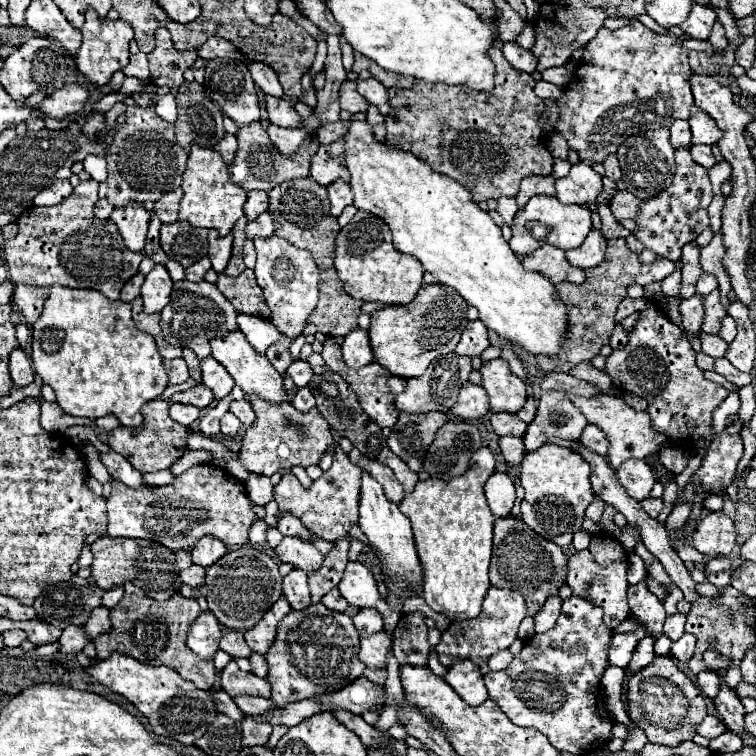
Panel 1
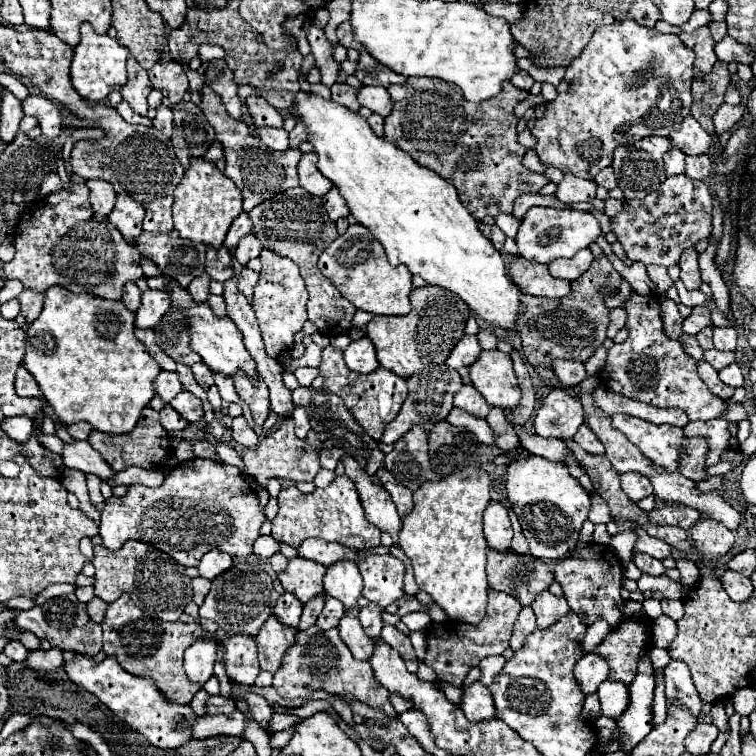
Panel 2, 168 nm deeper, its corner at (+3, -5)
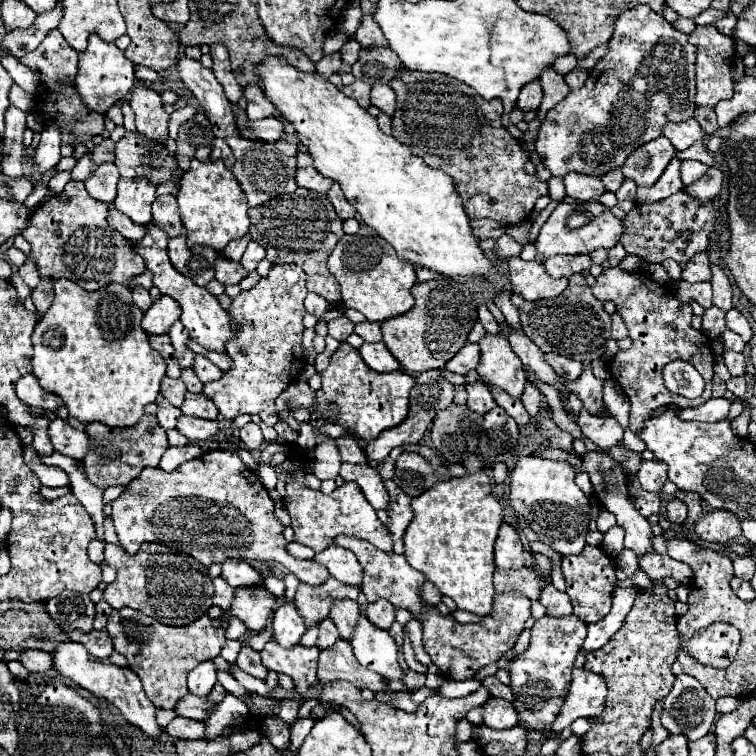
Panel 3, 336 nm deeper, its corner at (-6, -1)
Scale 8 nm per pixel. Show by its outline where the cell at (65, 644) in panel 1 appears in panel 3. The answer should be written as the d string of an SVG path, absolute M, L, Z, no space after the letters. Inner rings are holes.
M26 651L20 653L18 661L32 673L42 673L52 667L52 655L46 651Z

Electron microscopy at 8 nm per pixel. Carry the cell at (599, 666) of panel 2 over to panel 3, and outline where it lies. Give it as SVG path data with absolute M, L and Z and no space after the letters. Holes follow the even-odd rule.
M584 667L574 669L570 681L570 693L566 695L566 705L562 705L562 713L558 713L554 721L554 733L570 727L578 717L598 717L604 709L606 701L606 683L596 673L586 671Z

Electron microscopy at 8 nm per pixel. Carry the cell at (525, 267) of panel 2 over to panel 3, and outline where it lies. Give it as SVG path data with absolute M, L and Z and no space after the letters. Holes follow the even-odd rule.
M520 257L508 259L508 275L512 291L524 297L526 301L558 297L568 287L568 279L552 279L544 271L542 263L524 261Z

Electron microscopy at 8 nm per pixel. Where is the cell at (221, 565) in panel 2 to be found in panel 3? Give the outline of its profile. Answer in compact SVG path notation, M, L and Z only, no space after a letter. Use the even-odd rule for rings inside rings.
M228 559L222 563L222 577L232 587L264 587L262 575L240 559Z

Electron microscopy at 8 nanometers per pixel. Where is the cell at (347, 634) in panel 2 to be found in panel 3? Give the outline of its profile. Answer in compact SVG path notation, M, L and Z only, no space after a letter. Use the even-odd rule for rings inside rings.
M350 599L334 601L334 605L330 607L330 619L334 621L334 625L340 631L340 637L344 637L344 639L348 639L352 635L358 615L360 615L358 603L350 601Z

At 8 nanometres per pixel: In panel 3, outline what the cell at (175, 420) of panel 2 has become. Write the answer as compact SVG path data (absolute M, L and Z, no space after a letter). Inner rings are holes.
M162 397L162 399L158 399L156 419L158 419L158 425L160 425L162 429L174 429L174 427L176 427L176 421L178 421L178 417L180 417L180 415L182 415L182 413L180 413L180 409L178 409L178 407L170 405L164 397Z

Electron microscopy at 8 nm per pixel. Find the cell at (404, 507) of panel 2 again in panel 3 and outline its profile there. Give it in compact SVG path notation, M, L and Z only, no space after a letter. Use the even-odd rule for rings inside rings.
M384 481L384 485L386 485L386 491L390 493L390 509L386 509L386 511L388 511L388 517L390 517L388 531L394 539L394 549L392 551L402 553L404 551L402 537L404 537L404 531L414 517L412 507L410 507L412 499L406 493L402 493L402 489L398 489L394 485L394 481Z

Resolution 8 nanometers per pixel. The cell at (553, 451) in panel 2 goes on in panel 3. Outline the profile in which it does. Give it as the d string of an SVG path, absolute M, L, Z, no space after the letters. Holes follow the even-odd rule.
M488 385L490 387L490 391L492 391L492 397L494 397L494 401L510 415L510 417L514 417L516 419L516 423L518 423L518 427L526 427L528 423L530 423L530 415L528 415L528 411L524 409L524 405L522 405L522 401L520 399L514 399L514 397L510 397L506 391L502 391L502 389L498 389L496 385Z

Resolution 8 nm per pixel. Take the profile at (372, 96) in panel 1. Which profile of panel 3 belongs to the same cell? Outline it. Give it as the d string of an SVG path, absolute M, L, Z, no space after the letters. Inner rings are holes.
M376 83L372 87L372 97L370 97L372 105L378 107L382 113L386 115L392 115L394 113L394 105L396 105L396 95L392 91L390 85L386 83Z

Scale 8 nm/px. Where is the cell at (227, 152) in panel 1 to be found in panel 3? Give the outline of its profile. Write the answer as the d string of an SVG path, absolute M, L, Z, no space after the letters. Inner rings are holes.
M216 139L214 141L214 147L212 147L212 153L210 153L210 159L216 161L216 159L222 159L224 165L230 169L234 165L234 155L232 155L232 149L222 141L222 139Z

